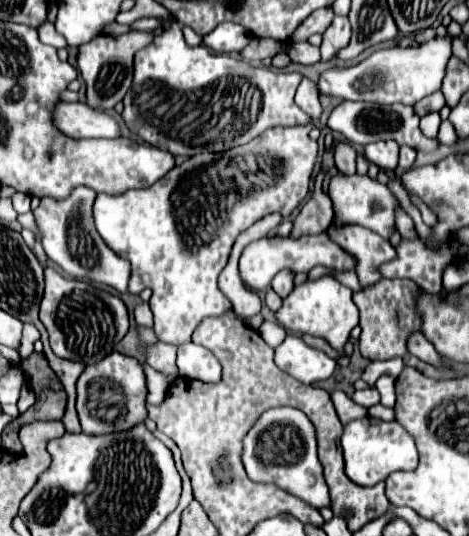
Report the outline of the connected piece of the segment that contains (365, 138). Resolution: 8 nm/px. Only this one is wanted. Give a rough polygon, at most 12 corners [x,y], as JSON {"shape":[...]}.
{"shape":[[338,104],[328,128],[366,146],[396,140],[434,152],[412,106]]}

